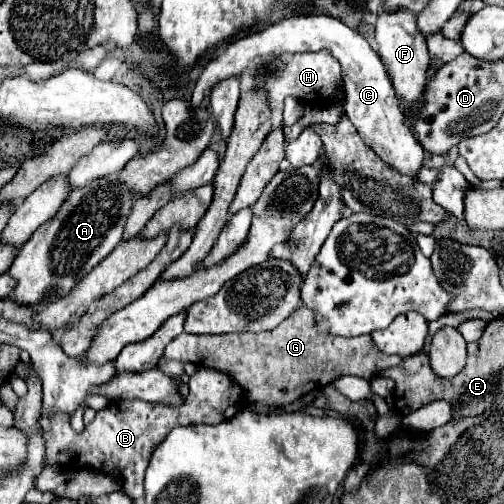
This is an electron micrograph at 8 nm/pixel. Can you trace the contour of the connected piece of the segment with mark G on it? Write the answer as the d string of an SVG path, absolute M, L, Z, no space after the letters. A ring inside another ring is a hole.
M298 306L290 318L270 332L236 332L220 336L194 336L182 332L164 348L164 360L192 362L202 368L214 368L230 374L236 384L244 388L250 400L266 406L288 406L300 396L320 390L340 376L352 374L358 378L372 378L372 374L398 366L400 356L382 354L370 336L340 338L320 334L314 326L312 310Z

